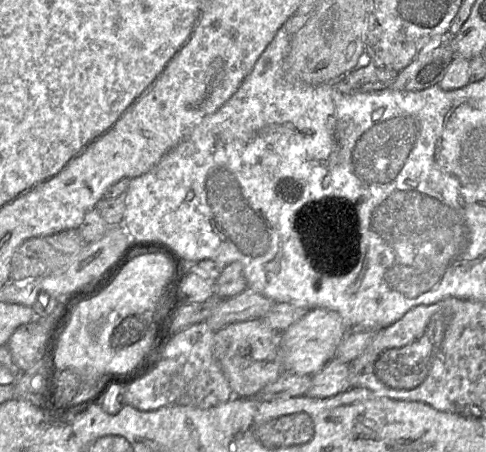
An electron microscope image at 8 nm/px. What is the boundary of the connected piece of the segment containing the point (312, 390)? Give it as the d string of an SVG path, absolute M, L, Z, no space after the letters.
M334 357L312 376L311 385L305 396L329 398L351 388L350 364L335 360Z

